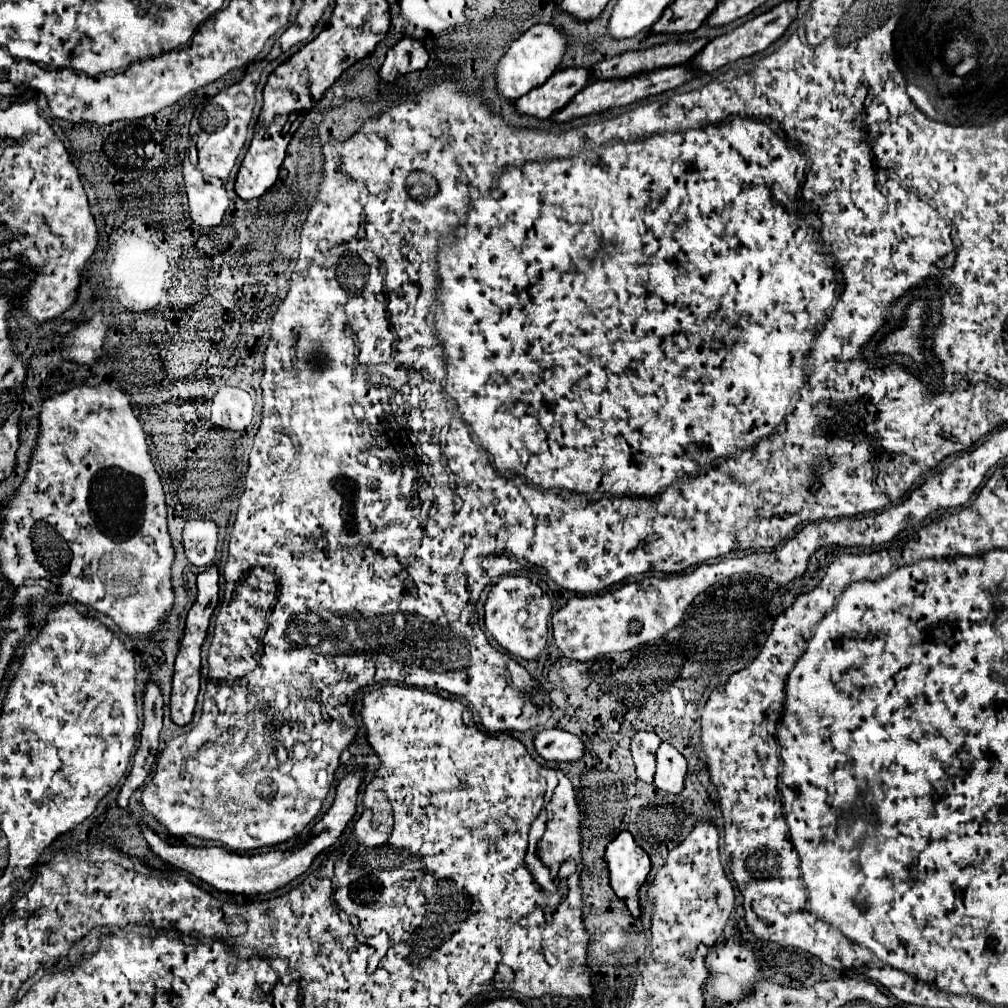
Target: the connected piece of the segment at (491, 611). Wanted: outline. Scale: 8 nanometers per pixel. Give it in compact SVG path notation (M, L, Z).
M504 576L496 582L486 600L484 624L496 642L510 654L530 660L536 658L546 646L548 618L552 614L550 598L524 576Z

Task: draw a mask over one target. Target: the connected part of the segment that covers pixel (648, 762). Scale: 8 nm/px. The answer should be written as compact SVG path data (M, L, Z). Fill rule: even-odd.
M636 732L630 744L630 754L636 766L636 774L642 782L654 782L654 750L662 740L654 732Z

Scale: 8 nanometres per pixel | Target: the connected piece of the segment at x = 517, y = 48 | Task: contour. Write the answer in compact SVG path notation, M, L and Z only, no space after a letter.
M534 24L518 40L512 42L506 56L498 62L498 68L496 68L498 92L504 98L518 100L530 90L542 86L558 70L568 46L570 46L570 38L564 32L560 32L554 24Z

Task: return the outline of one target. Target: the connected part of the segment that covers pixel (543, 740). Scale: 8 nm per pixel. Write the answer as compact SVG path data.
M542 730L534 738L534 748L544 760L574 762L584 756L584 744L566 730Z

